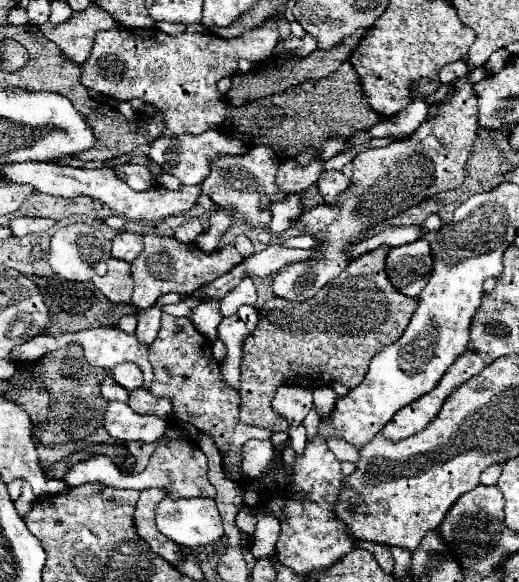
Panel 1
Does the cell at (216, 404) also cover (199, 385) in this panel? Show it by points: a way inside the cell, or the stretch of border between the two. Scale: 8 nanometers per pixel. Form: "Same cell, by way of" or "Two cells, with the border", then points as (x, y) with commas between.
Same cell, by way of (208, 393)

